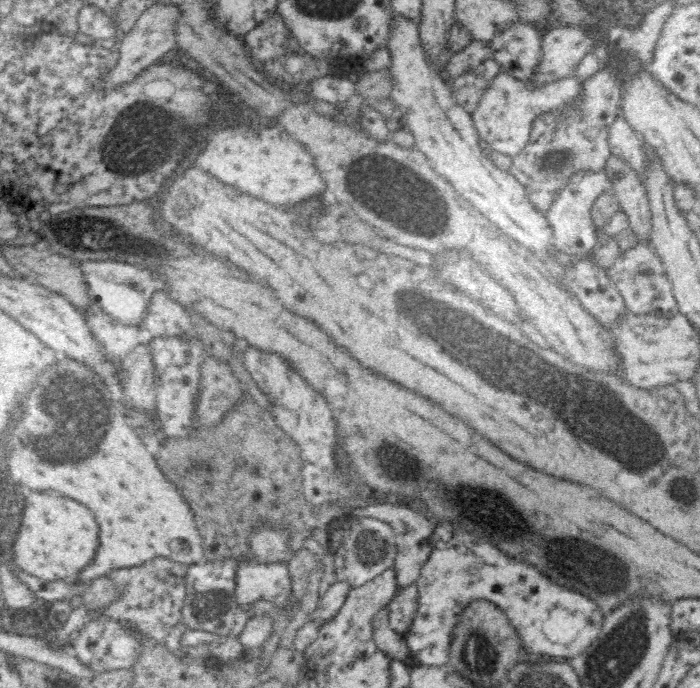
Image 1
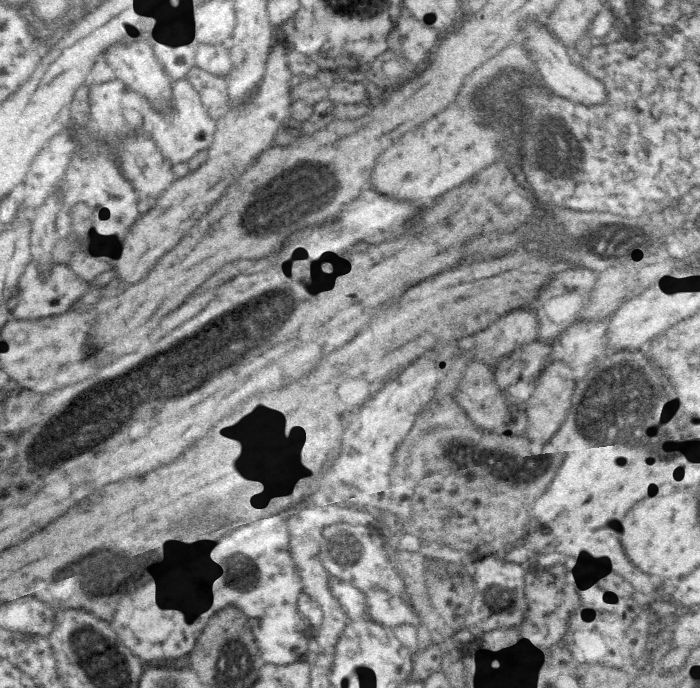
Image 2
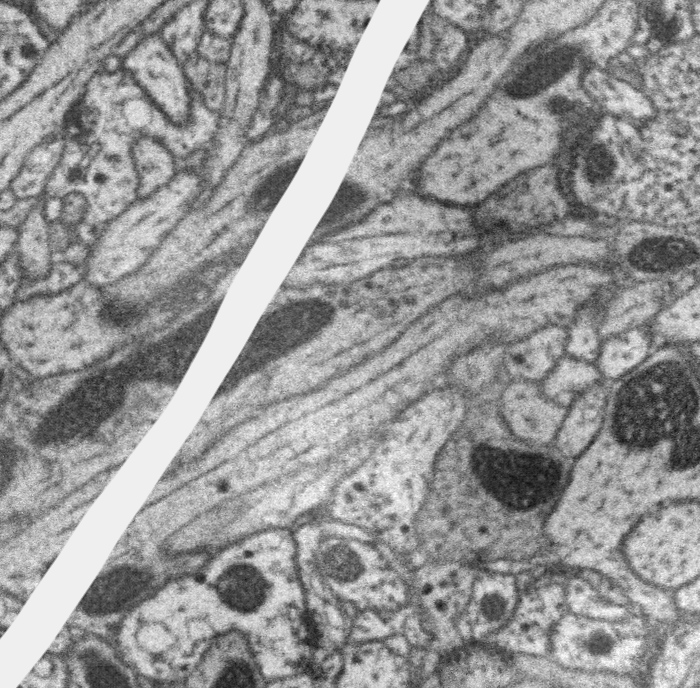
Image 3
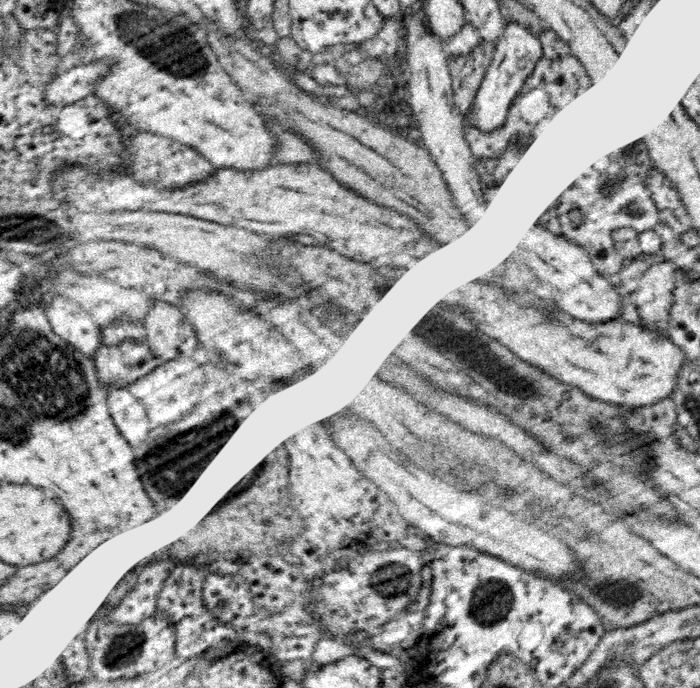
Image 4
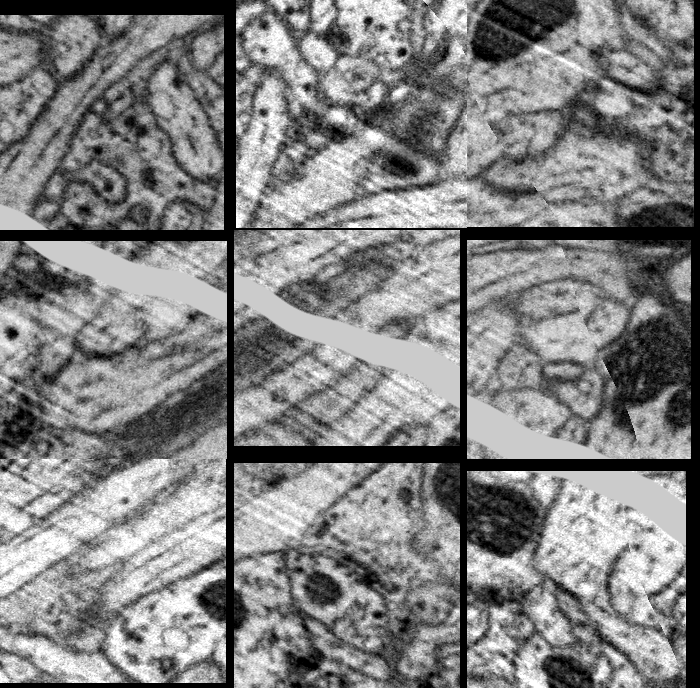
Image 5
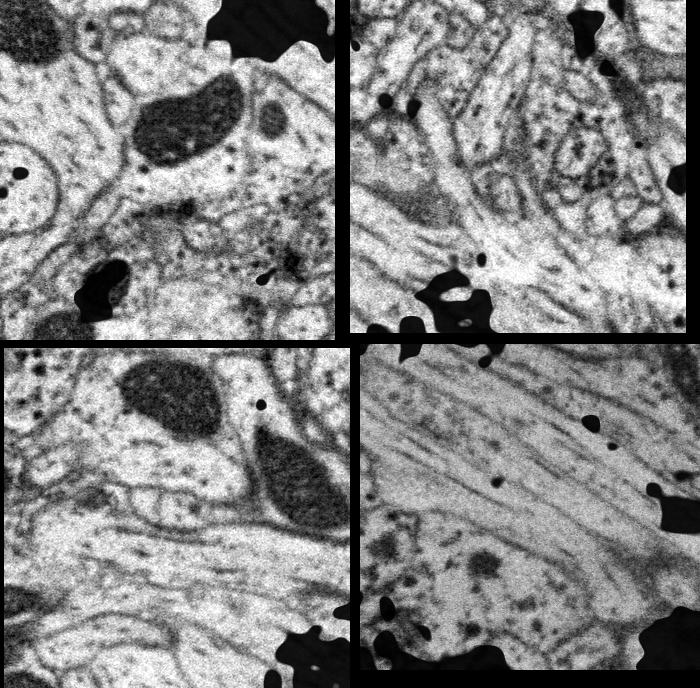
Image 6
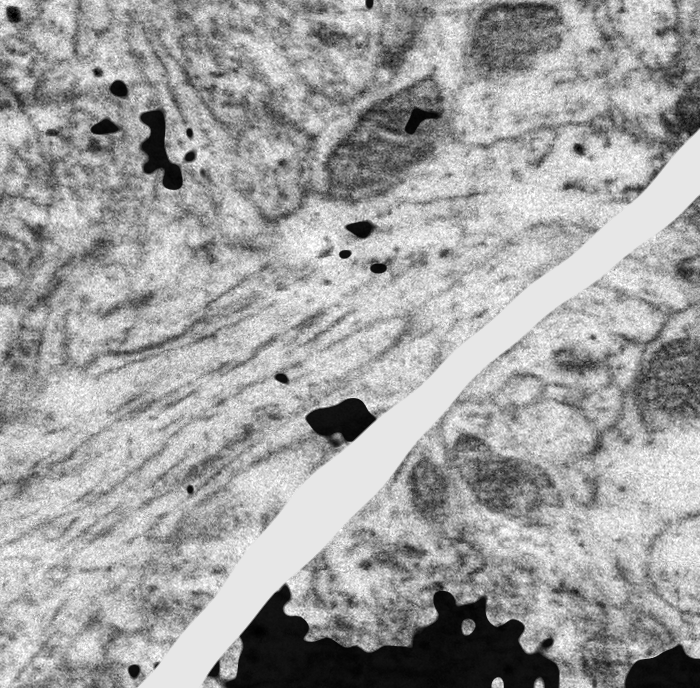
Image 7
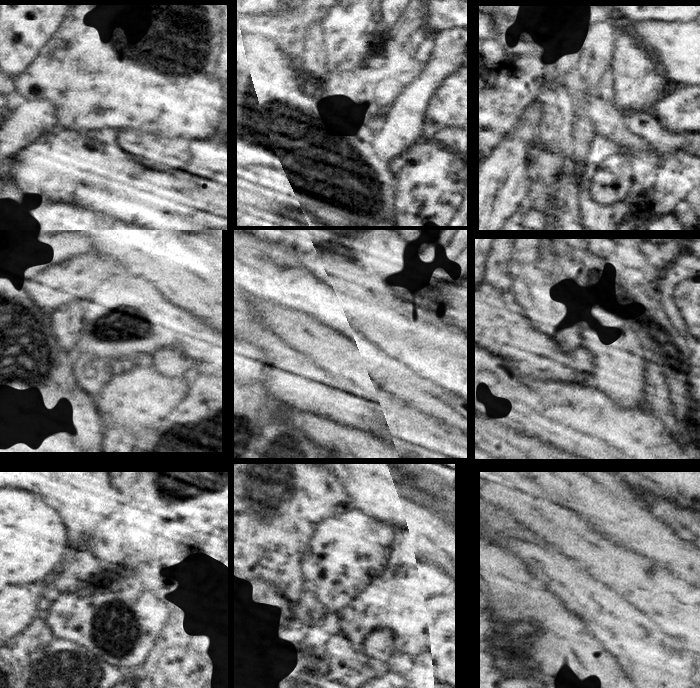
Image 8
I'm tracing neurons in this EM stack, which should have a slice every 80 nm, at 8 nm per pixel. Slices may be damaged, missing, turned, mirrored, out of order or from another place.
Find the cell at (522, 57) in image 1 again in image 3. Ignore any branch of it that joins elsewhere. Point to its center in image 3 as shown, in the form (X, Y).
(183, 34)

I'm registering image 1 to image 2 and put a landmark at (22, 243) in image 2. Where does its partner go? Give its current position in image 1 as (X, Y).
(663, 240)

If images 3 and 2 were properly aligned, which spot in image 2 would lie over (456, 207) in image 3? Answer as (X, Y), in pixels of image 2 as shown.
(420, 197)

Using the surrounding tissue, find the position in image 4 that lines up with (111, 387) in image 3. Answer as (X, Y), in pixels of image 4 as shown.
(584, 415)

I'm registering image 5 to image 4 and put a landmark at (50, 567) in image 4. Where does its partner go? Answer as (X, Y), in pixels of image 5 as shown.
(619, 627)

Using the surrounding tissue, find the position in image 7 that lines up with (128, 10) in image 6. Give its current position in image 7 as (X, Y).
(568, 370)

